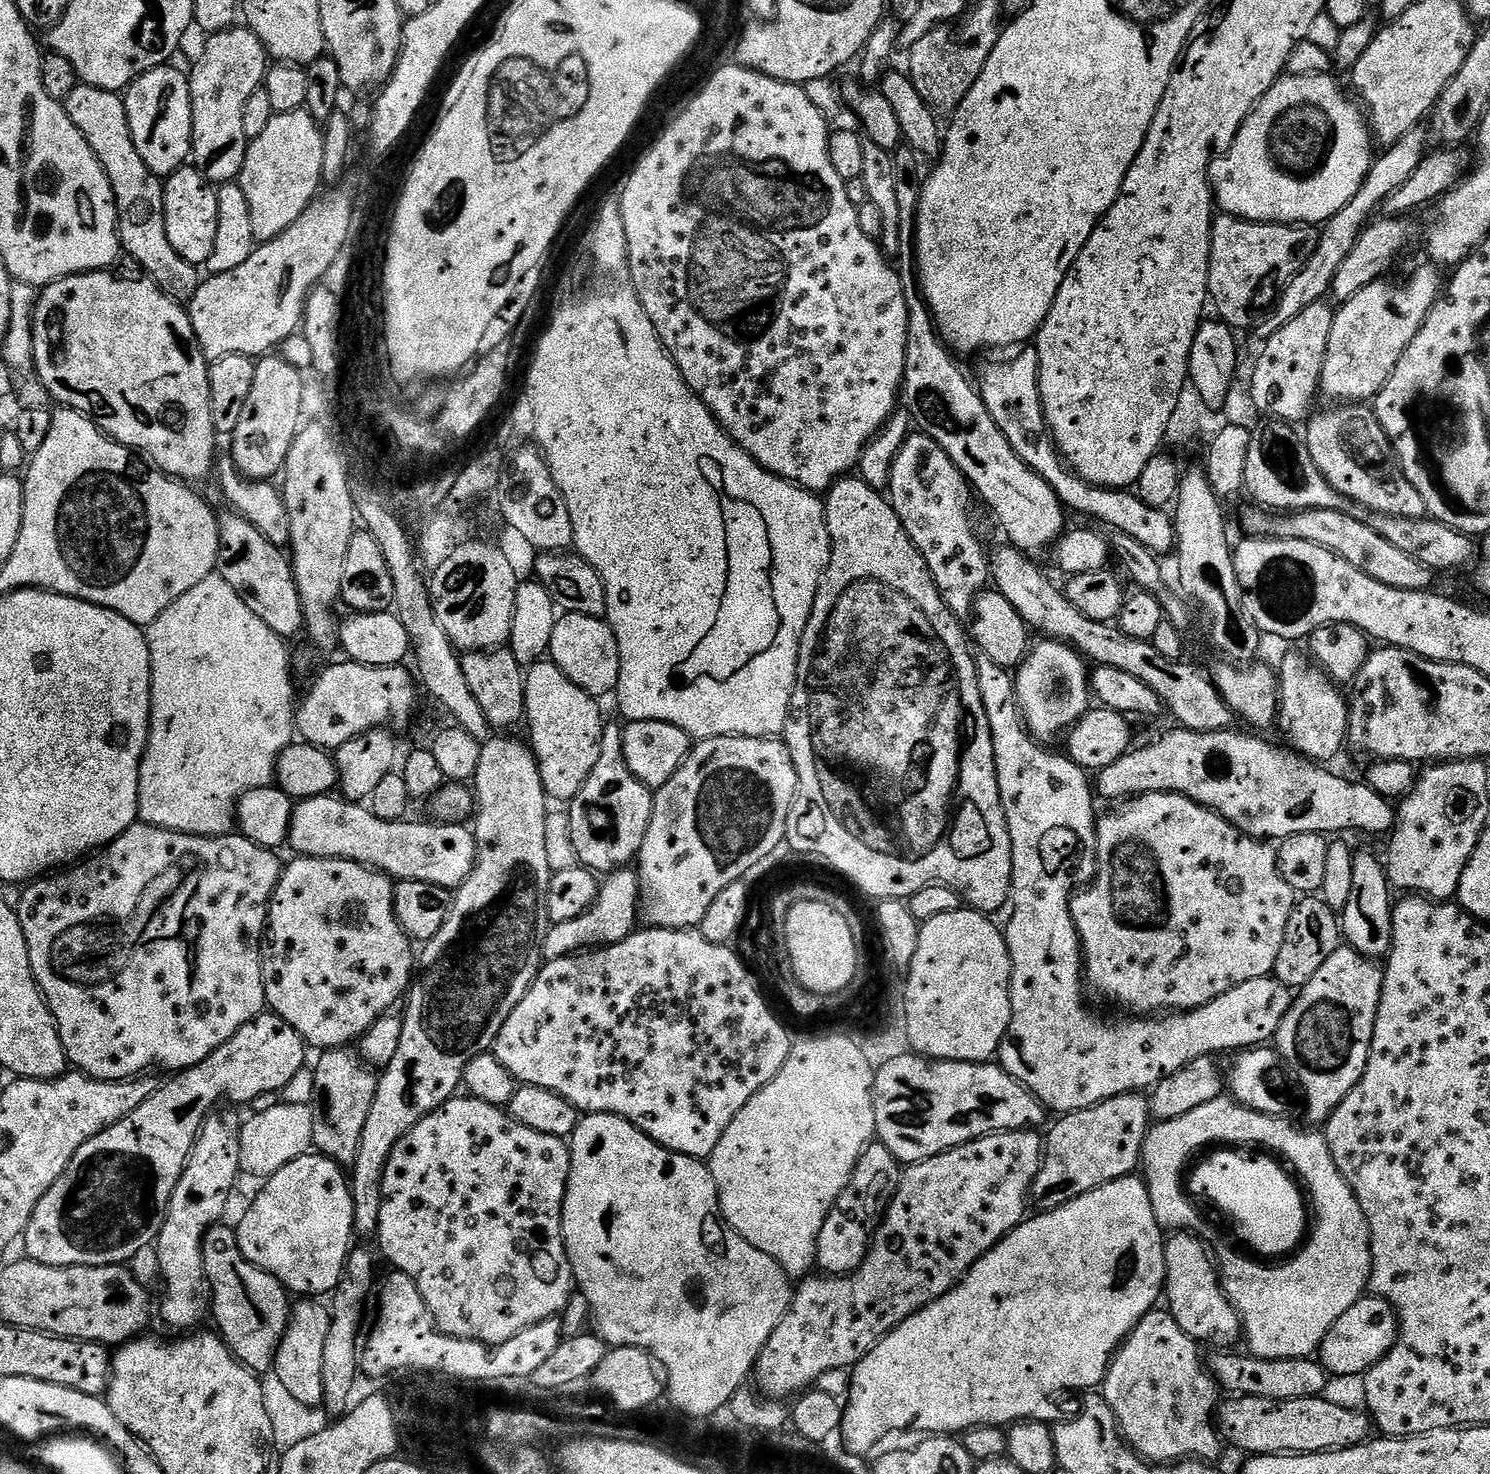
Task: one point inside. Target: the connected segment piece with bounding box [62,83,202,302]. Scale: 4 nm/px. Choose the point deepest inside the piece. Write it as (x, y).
(100, 115)

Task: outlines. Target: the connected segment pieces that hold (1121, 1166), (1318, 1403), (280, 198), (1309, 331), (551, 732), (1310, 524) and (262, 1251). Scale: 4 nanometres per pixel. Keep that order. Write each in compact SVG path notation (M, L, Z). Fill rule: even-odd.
M1127 1092L1126 1094L1115 1096L1109 1100L1103 1100L1102 1103L1090 1106L1086 1110L1078 1110L1077 1112L1069 1112L1067 1114L1061 1115L1057 1120L1060 1121L1058 1121L1057 1124L1049 1130L1048 1136L1046 1132L1046 1143L1044 1145L1044 1154L1040 1162L1040 1173L1036 1175L1036 1180L1032 1184L1032 1191L1030 1193L1031 1203L1033 1205L1037 1204L1037 1209L1043 1210L1045 1212L1054 1210L1058 1206L1062 1206L1066 1202L1070 1202L1074 1198L1078 1198L1082 1194L1086 1194L1090 1190L1094 1190L1098 1186L1109 1184L1110 1182L1114 1182L1123 1176L1133 1175L1133 1173L1137 1171L1138 1165L1141 1163L1142 1153L1144 1150L1144 1140L1147 1138L1148 1129L1153 1123L1152 1106L1149 1097L1147 1095L1141 1094L1140 1092Z
M1236 1396L1228 1398L1218 1408L1218 1427L1221 1437L1229 1445L1232 1444L1252 1456L1309 1456L1315 1452L1334 1452L1338 1448L1352 1448L1355 1444L1363 1444L1373 1435L1374 1425L1367 1413L1356 1408L1348 1409L1344 1404L1335 1404L1324 1396L1311 1396L1297 1400L1271 1400L1270 1398L1254 1398L1253 1396Z
M307 107L289 112L278 112L270 118L266 130L248 145L246 162L242 166L238 183L246 193L250 206L250 219L254 226L254 238L258 242L273 240L283 234L310 207L322 188L322 146L324 145L324 128L321 121L313 118Z
M1326 303L1307 306L1302 314L1298 314L1263 341L1264 349L1256 360L1256 370L1252 374L1250 386L1254 406L1261 417L1286 420L1295 425L1309 419L1313 411L1312 399L1318 396L1326 346L1330 342L1330 326L1334 326L1336 317L1333 305Z
M545 658L527 669L524 681L526 729L532 735L530 747L542 774L544 793L553 801L570 802L586 786L586 778L602 754L602 734L606 719L600 713L597 697L586 694L562 670Z
M1251 506L1244 512L1240 524L1249 537L1275 536L1285 540L1305 540L1314 542L1331 552L1340 553L1341 558L1350 562L1350 566L1358 566L1362 574L1370 574L1374 582L1382 582L1386 586L1401 588L1403 592L1422 592L1433 587L1434 573L1422 562L1410 558L1398 546L1386 542L1382 534L1378 534L1368 524L1358 518L1350 518L1350 514L1325 508L1309 508L1306 512L1291 514L1273 514L1259 506Z
M309 1154L282 1166L278 1174L263 1181L261 1188L248 1213L235 1225L244 1257L273 1276L289 1293L301 1292L304 1298L335 1293L356 1227L352 1185L345 1169L328 1156Z

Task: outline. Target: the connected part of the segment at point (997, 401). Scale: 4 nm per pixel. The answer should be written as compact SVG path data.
M1024 346L1013 360L1005 364L992 364L980 372L978 391L990 418L998 422L998 430L1006 434L1006 442L1014 446L1014 454L1038 474L1058 494L1060 503L1069 513L1077 512L1080 516L1089 516L1113 532L1130 534L1138 538L1142 546L1157 554L1171 553L1176 546L1176 526L1173 517L1165 509L1155 508L1142 502L1132 490L1109 490L1087 484L1078 473L1069 468L1052 440L1052 432L1044 417L1044 407L1040 397L1040 367L1035 347Z

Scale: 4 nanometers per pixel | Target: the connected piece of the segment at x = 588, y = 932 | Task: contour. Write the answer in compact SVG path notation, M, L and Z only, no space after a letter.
M621 870L618 872L613 872L611 875L607 877L600 885L600 897L596 899L594 902L594 906L586 913L582 918L574 918L574 922L562 922L561 924L551 925L548 929L548 937L544 939L544 959L545 961L549 960L557 960L558 958L562 958L563 956L574 956L585 950L595 950L597 948L607 948L610 944L617 944L618 942L622 942L628 936L631 936L633 932L637 931L638 923L636 924L636 916L638 920L638 913L642 908L642 893L640 891L640 882L637 876L637 873L632 870Z

